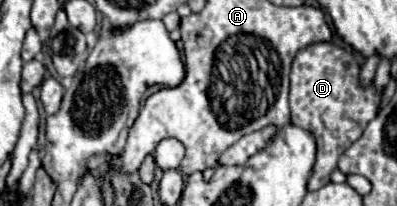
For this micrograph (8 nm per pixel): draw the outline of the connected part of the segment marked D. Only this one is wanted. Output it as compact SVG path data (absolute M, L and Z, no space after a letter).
M321 42L301 50L291 68L291 118L293 124L311 132L317 140L317 160L307 180L307 190L319 190L331 182L331 172L337 168L339 156L363 134L365 120L371 120L379 112L381 96L375 92L375 84L363 86L359 82L361 66L353 52Z

